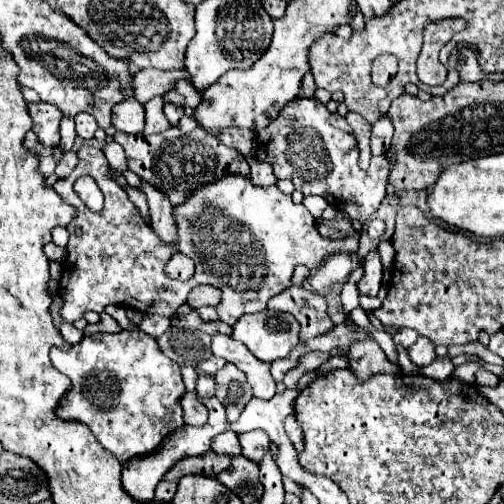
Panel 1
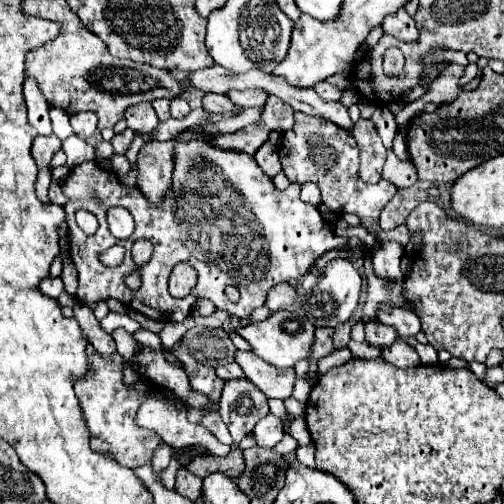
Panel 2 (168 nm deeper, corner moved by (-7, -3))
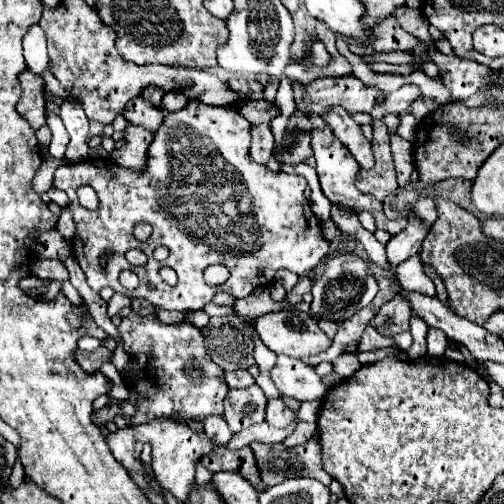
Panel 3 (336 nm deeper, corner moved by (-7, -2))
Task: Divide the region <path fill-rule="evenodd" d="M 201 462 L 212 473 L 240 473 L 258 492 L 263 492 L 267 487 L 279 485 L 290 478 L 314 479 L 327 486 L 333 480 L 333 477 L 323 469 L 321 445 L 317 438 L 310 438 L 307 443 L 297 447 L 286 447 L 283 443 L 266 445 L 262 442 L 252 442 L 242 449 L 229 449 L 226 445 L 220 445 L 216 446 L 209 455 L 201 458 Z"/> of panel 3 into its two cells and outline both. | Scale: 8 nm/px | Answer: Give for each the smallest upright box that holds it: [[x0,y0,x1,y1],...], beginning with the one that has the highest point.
[[249,438,333,487],[201,445,267,492]]

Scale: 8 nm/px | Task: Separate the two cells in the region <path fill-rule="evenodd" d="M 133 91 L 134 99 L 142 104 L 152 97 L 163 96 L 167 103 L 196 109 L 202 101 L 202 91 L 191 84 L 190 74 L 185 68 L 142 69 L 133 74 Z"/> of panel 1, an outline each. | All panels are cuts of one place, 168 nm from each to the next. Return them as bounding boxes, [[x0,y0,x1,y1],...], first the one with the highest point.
[[133,68,190,104],[163,80,202,109]]

